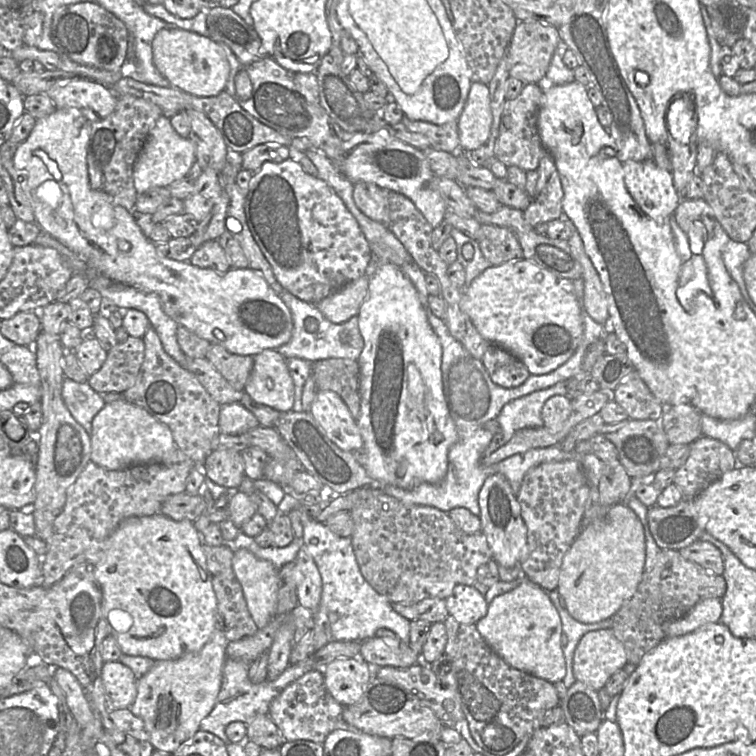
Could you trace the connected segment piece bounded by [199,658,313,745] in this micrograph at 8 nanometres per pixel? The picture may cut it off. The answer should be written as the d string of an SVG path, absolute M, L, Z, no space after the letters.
M226 658L223 667L223 679L221 689L217 696L216 703L209 713L200 723L200 730L210 732L219 737L226 745L230 743L225 729L227 725L234 721L250 723L257 715L268 715L270 703L289 684L303 676L306 672L313 670L312 661L307 658L288 667L274 680L264 680L254 684L248 677L250 664L235 658Z

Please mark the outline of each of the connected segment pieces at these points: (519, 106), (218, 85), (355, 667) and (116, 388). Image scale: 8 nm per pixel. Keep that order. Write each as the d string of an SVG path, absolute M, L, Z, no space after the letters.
M529 83L524 85L521 93L515 99L505 101L494 156L506 167L517 166L525 172L536 170L541 158L547 152L538 129L543 98L543 88L538 83Z
M178 27L162 29L152 42L153 63L171 87L198 97L216 96L223 92L230 65L221 45L209 36L201 36Z
M361 658L337 659L320 671L327 690L342 706L357 703L371 679L371 667Z
M129 336L107 352L105 362L89 376L88 384L100 394L122 394L135 384L144 355L143 339Z

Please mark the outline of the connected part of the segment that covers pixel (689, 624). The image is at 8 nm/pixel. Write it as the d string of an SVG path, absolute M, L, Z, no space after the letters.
M703 599L685 615L670 621L665 626L666 638L682 636L691 633L706 624L720 622L722 612L722 599Z

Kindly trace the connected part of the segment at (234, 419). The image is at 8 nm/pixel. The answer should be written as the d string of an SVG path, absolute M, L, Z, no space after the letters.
M239 402L220 406L219 429L221 433L242 435L259 425L255 415Z

